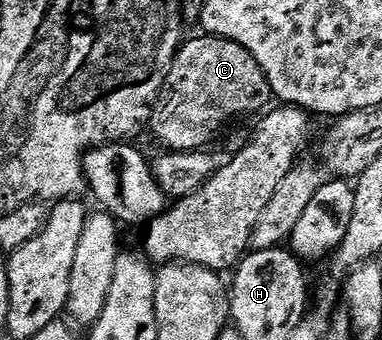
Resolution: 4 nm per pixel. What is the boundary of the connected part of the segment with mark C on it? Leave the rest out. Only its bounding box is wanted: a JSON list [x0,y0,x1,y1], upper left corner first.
[150,37,274,152]

